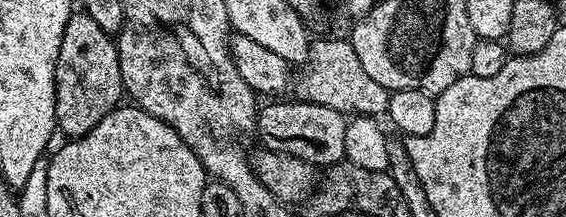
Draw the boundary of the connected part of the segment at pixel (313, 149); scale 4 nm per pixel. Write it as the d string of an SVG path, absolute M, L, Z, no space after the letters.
M271 100L267 107L260 109L257 114L257 135L264 147L268 150L285 152L289 156L297 156L301 160L310 162L316 168L326 168L334 162L344 161L343 153L345 152L345 128L348 119L339 114L333 108L325 108L321 104L312 102L300 102L290 100L291 102L279 102L283 100Z

